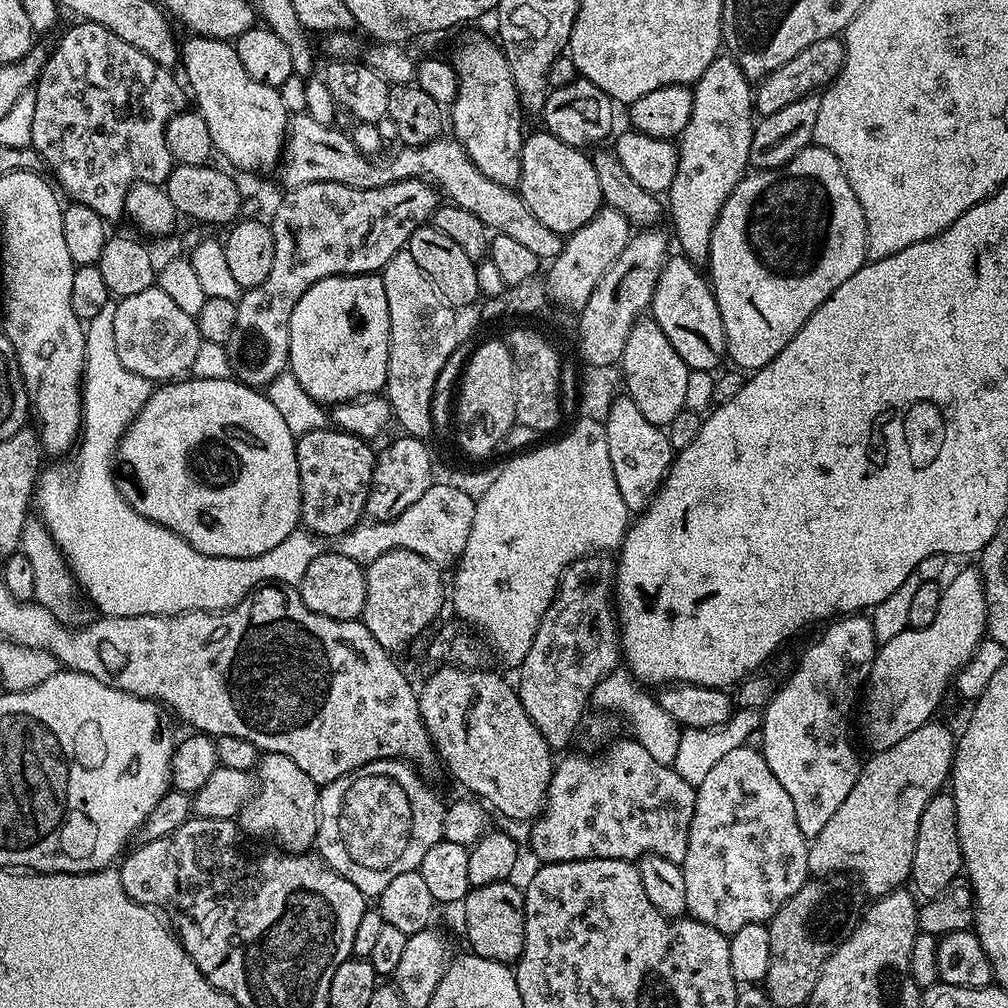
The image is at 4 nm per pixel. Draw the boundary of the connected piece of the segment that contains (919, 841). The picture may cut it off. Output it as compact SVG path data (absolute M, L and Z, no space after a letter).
M941 790L934 798L930 798L930 802L926 802L926 810L922 810L922 818L918 818L918 838L914 838L911 887L921 901L934 898L942 894L942 890L946 890L950 882L958 879L963 866L962 846L958 842L958 810L954 810L951 791Z

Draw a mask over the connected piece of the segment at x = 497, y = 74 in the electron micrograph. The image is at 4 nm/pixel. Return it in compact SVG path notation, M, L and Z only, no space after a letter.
M472 36L465 44L457 46L456 53L450 56L450 63L458 78L458 94L450 105L451 135L490 182L515 189L522 174L525 113L520 107L520 95L516 92L503 48L495 39Z

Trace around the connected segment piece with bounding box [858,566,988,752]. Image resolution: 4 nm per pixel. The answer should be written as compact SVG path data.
M979 567L964 568L952 581L942 588L942 602L938 602L938 618L934 618L934 622L930 622L930 626L925 628L907 628L902 634L898 634L895 638L890 638L890 642L879 645L876 650L876 657L872 663L872 669L866 681L866 687L862 692L862 708L864 704L864 713L859 713L858 720L864 723L864 740L869 744L872 752L881 752L890 746L902 742L902 738L906 738L906 734L914 734L914 730L921 728L923 724L929 723L933 719L932 716L936 712L936 707L940 704L940 699L944 696L944 691L949 691L950 685L956 679L956 673L967 664L969 658L976 653L976 648L980 645L981 640L985 639L986 629L988 627L988 611L986 610L986 598L984 597L984 583L980 577Z

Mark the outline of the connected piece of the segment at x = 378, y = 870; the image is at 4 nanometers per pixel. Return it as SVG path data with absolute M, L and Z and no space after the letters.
M402 759L375 760L367 764L365 768L348 772L342 778L338 778L320 788L320 806L318 809L320 825L316 831L315 851L328 863L329 868L333 868L335 872L342 874L342 878L346 878L346 882L354 882L354 886L358 886L358 890L365 898L379 898L382 890L386 890L386 886L390 886L390 882L394 882L394 878L398 878L398 874L417 871L422 858L426 858L426 850L430 850L430 846L434 846L439 840L444 839L445 801L440 801L439 794L434 789L427 788L423 783L427 784L422 779L419 771L409 761Z

